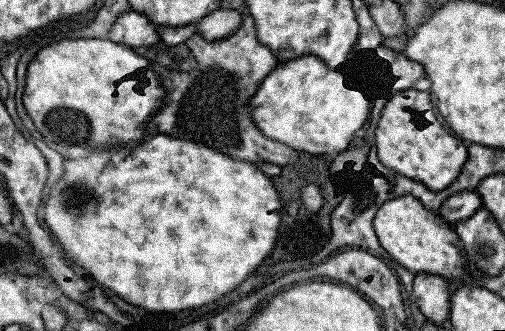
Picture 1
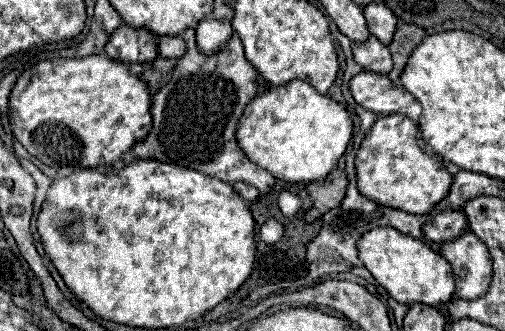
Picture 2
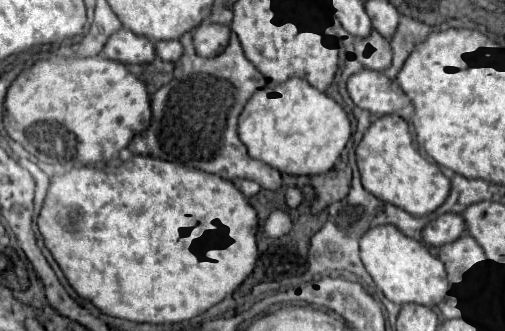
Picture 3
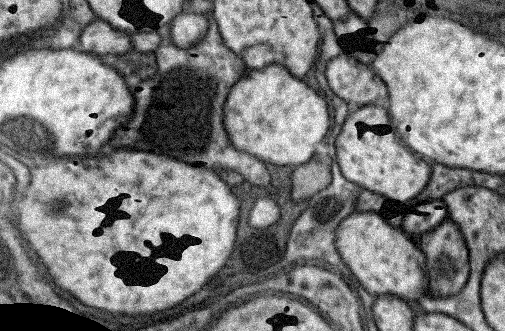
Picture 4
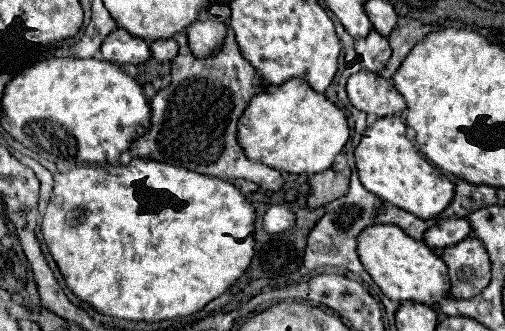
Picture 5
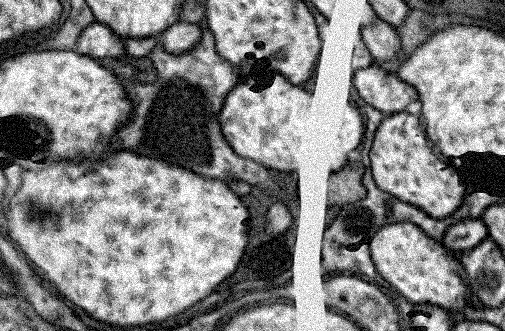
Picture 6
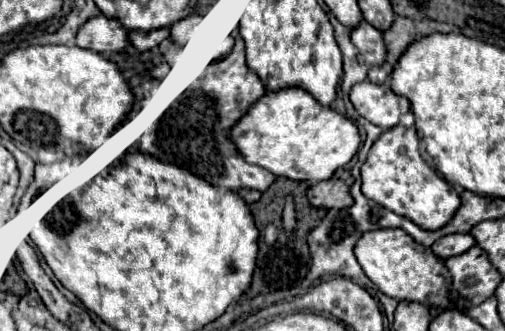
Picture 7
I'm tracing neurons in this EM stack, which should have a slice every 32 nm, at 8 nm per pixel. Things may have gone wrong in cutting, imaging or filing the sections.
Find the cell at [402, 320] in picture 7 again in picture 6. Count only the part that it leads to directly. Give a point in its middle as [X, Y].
[433, 326]

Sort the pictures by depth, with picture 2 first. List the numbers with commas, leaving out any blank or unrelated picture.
2, 3, 5, 4, 6, 1, 7

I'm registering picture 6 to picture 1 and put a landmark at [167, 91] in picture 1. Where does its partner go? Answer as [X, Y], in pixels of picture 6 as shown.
[133, 104]

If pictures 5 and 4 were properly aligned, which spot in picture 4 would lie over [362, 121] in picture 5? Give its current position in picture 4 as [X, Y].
[344, 109]

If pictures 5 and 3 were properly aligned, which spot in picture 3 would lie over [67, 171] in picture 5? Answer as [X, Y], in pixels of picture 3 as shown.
[62, 172]

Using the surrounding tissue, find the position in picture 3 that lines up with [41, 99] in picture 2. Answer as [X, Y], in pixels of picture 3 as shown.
[37, 98]

